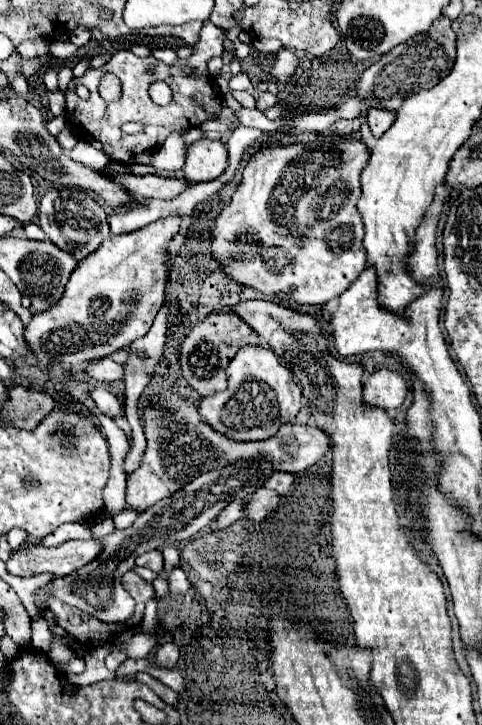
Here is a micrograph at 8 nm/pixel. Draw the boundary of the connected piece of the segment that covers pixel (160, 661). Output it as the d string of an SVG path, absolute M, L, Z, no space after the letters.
M162 645L158 647L158 651L154 653L154 665L162 667L162 669L174 669L178 661L178 647L174 645Z

